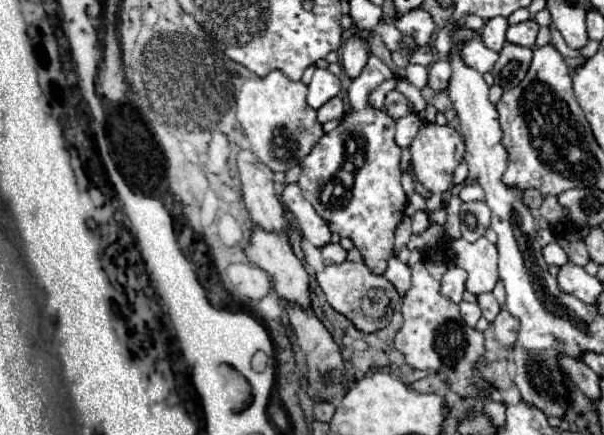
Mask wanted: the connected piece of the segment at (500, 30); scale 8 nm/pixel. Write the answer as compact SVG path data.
M494 17L494 19L488 19L482 33L480 33L480 39L484 41L484 45L492 51L500 51L506 43L506 27L508 27L508 21L504 17Z

